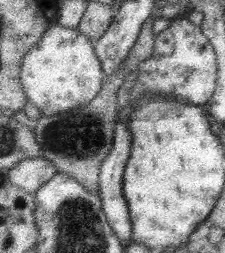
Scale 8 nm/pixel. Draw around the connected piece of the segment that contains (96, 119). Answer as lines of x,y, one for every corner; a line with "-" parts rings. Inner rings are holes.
151,16
143,26
137,44
129,52
127,60
121,64
123,68
119,68
115,74
107,76
99,96
88,104
81,104
71,111
61,112
54,117
41,116
33,125
37,142
42,148
42,157
51,161
60,173
69,173
95,196
101,197
102,164
114,149
117,113
119,113
119,107
117,107
119,89
125,84
127,75
134,73
143,61
149,60
153,56
155,42
156,35
153,32
153,16

